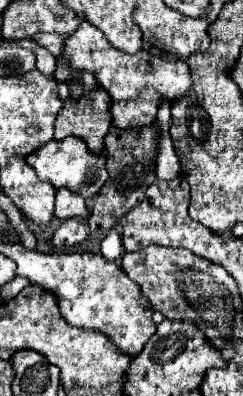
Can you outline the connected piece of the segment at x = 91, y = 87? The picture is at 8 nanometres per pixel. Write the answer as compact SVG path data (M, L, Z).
M57 60L55 64L55 72L53 76L57 76L59 82L81 82L85 86L85 94L93 94L93 96L81 96L81 98L67 98L65 106L61 108L61 112L55 118L55 138L63 140L65 136L77 136L81 140L85 140L87 148L93 152L103 152L103 138L111 128L111 114L109 114L109 106L111 106L111 98L109 94L97 86L97 76L93 72L75 72L71 68L71 64L67 60Z

